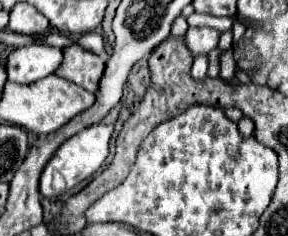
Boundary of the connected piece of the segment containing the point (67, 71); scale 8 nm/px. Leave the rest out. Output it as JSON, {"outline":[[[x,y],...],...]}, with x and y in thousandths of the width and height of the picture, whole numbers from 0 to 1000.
{"outline":[[[250,186],[215,220],[222,254],[194,297],[194,314],[299,373],[306,390],[333,390],[368,263],[340,229],[292,212],[278,186]]]}

